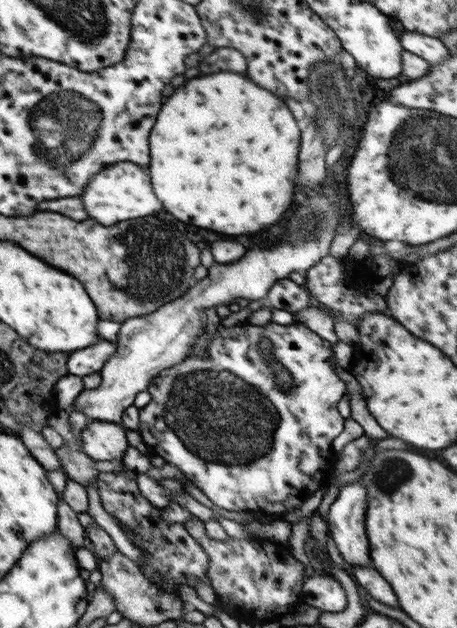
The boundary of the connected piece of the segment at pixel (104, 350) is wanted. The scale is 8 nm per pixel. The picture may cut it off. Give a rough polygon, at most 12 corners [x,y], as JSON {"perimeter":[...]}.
{"perimeter":[[106,339],[71,353],[70,375],[98,373],[117,352]]}

